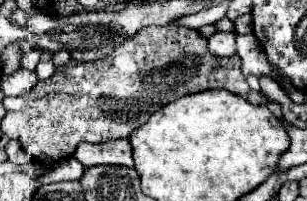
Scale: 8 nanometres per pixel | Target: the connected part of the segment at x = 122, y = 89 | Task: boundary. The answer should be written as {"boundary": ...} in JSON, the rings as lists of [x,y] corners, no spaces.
{"boundary":[[[144,27],[136,35],[126,37],[110,55],[38,81],[28,91],[28,125],[20,131],[20,143],[34,161],[52,165],[72,157],[82,141],[102,143],[128,139],[134,129],[148,121],[150,113],[184,95],[208,89],[226,89],[254,105],[280,109],[278,103],[268,103],[262,93],[250,89],[240,71],[238,55],[228,59],[214,57],[208,51],[208,39],[188,27]]]}

